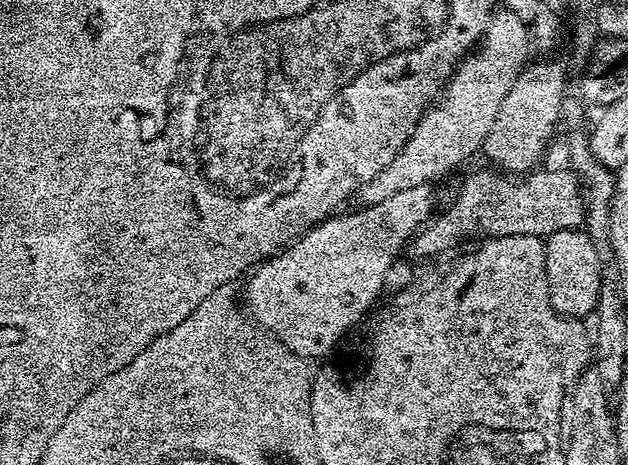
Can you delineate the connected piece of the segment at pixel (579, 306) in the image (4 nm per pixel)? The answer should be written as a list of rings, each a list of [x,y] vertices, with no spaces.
[[[571,228],[558,230],[544,240],[546,254],[546,274],[548,275],[548,293],[554,310],[561,316],[588,318],[596,311],[600,297],[601,253],[597,252],[594,242],[587,231]]]

